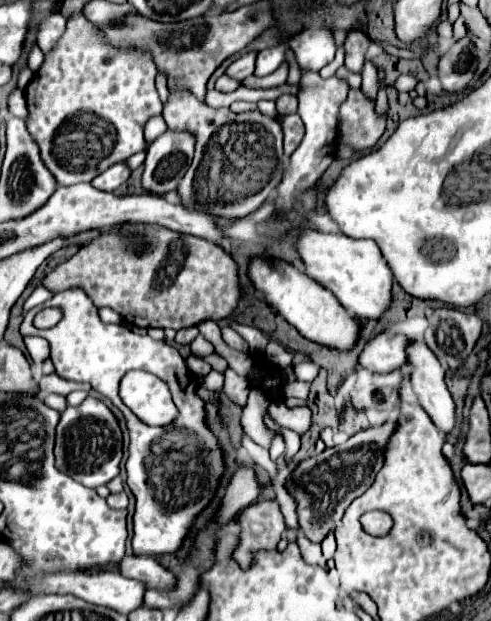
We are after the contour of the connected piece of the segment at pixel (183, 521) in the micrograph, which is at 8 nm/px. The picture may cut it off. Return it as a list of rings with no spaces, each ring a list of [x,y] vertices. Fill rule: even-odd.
[[[72,288],[72,290],[58,292],[52,300],[44,302],[42,306],[36,306],[36,308],[28,310],[26,316],[24,316],[24,322],[20,326],[20,332],[24,336],[42,336],[50,342],[50,358],[52,358],[56,374],[60,378],[74,380],[74,382],[90,382],[94,390],[98,390],[102,396],[110,398],[114,402],[114,406],[118,406],[124,412],[126,422],[128,422],[128,432],[130,432],[130,448],[128,448],[128,462],[126,462],[128,486],[130,486],[132,494],[136,496],[134,538],[132,538],[134,554],[154,556],[154,554],[176,552],[180,548],[192,520],[196,518],[196,514],[214,496],[216,486],[218,486],[218,478],[224,472],[222,450],[218,448],[218,440],[214,438],[214,434],[204,424],[204,402],[196,396],[196,388],[200,385],[196,378],[192,378],[192,372],[186,368],[186,362],[180,356],[180,352],[176,350],[176,346],[172,346],[166,340],[154,340],[148,334],[146,336],[134,334],[132,330],[128,330],[122,324],[104,324],[98,318],[96,306],[90,302],[90,298],[86,296],[86,292],[82,288]],[[42,308],[60,308],[62,310],[62,320],[54,328],[48,328],[48,330],[36,328],[32,324],[32,320]],[[130,370],[152,372],[168,384],[170,394],[174,398],[174,404],[180,410],[180,416],[172,424],[168,424],[168,426],[148,426],[130,408],[126,408],[126,404],[122,402],[122,398],[118,394],[118,384],[120,384],[120,378]]]

